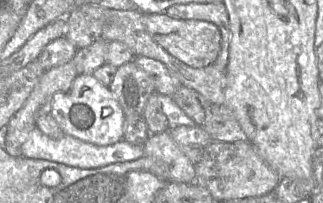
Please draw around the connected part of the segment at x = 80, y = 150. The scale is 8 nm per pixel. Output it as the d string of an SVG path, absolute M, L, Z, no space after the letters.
M35 127L22 144L21 154L25 158L43 159L81 169L94 169L114 163L137 160L144 156L144 146L133 145L123 139L112 145L100 146L82 141L67 134L64 134L59 139L53 139L44 134L38 127Z

